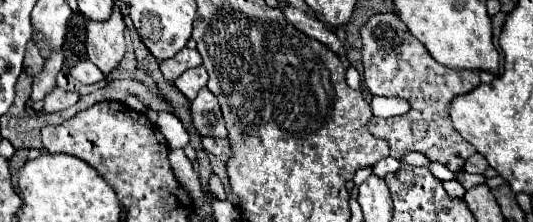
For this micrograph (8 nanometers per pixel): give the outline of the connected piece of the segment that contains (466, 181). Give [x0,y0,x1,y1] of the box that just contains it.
[456,171,487,190]

